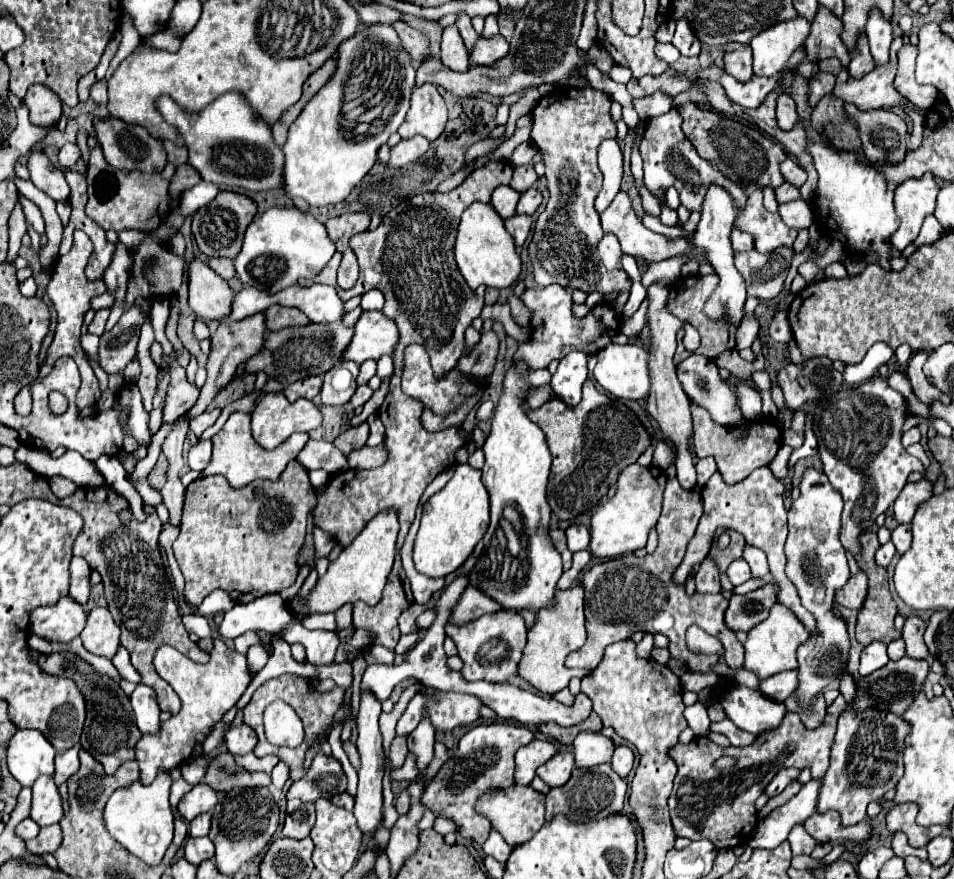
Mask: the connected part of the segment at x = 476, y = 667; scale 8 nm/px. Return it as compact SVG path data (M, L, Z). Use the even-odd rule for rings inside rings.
M497 611L491 615L483 615L467 625L455 627L447 625L447 635L455 641L459 657L463 661L461 675L465 681L491 681L503 683L509 677L519 673L519 661L523 657L525 641L527 641L527 627L519 613L515 611ZM485 651L485 655L481 655Z

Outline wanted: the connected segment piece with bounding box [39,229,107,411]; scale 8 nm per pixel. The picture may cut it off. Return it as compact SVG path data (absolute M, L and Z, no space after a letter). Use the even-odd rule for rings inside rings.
M77 229L71 251L67 255L63 255L63 257L57 257L57 261L55 261L53 277L51 277L51 281L47 285L47 295L49 295L49 299L53 301L53 305L57 309L57 329L55 329L55 339L53 339L49 351L47 351L47 361L41 367L41 371L39 371L39 379L43 379L43 377L47 377L51 373L51 369L55 367L55 361L59 357L63 357L63 355L73 357L75 363L77 363L77 367L79 367L81 381L83 381L81 387L79 387L79 395L77 395L77 409L79 411L85 409L85 407L95 407L97 401L99 401L99 397L101 397L99 381L97 381L97 377L93 373L91 363L87 361L87 355L85 355L83 347L81 347L81 325L83 325L83 315L89 309L89 301L91 301L91 297L101 295L101 293L107 291L103 281L89 281L85 277L85 273L83 273L91 251L93 251L91 239L83 231Z

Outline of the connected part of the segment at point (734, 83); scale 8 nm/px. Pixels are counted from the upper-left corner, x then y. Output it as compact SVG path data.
M723 73L719 81L725 87L729 99L733 99L735 103L739 103L743 107L757 107L775 89L775 85L779 85L779 79L781 79L781 75L775 75L775 77L753 77L751 81L741 83L735 77Z

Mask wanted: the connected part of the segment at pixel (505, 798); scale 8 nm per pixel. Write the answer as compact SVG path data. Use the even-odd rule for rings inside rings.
M511 785L509 789L503 789L497 795L483 795L477 801L477 811L491 819L493 829L497 829L511 847L517 847L521 843L529 841L529 837L535 835L539 827L543 827L543 823L545 823L545 797L537 791L533 791L531 787Z

